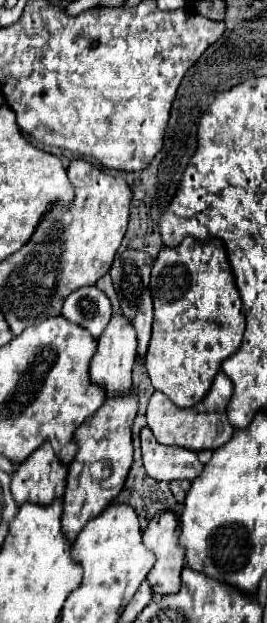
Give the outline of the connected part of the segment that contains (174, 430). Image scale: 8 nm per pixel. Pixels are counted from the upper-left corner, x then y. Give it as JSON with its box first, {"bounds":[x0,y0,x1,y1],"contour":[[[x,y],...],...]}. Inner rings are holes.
{"bounds":[146,371,234,453],"contour":[[[218,371],[208,395],[190,409],[176,407],[164,393],[156,391],[150,397],[148,411],[146,411],[148,427],[152,429],[158,443],[164,443],[164,445],[180,445],[180,447],[186,447],[196,453],[202,449],[218,449],[234,435],[234,429],[226,419],[226,405],[228,405],[232,393],[234,393],[232,381],[222,371]]]}

